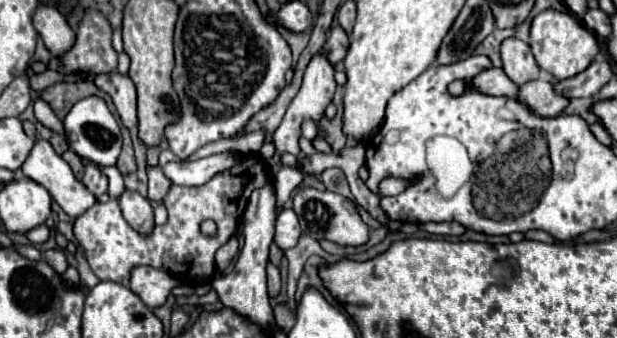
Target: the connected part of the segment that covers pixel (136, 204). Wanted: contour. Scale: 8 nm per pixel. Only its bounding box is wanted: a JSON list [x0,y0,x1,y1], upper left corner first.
[118,190,154,234]

